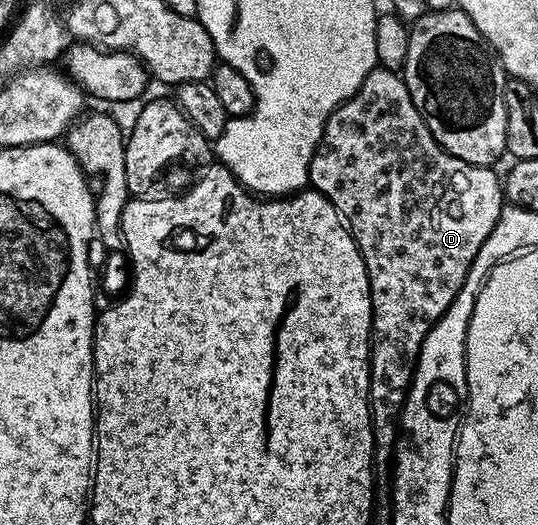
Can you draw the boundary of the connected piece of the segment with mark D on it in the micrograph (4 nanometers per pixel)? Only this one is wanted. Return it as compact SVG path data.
M382 66L375 67L361 82L361 86L351 95L347 101L325 122L323 131L323 143L313 154L311 159L310 187L320 192L330 204L336 208L343 217L348 228L351 229L351 237L355 239L355 245L359 253L363 255L363 261L367 267L367 277L371 287L371 429L375 439L375 487L379 490L390 489L393 483L393 472L389 465L393 460L395 441L399 434L399 418L403 414L403 404L409 398L411 377L415 374L415 361L419 355L419 348L423 345L423 339L429 334L429 330L445 314L445 310L457 298L481 246L489 238L493 226L497 226L497 218L505 207L505 193L501 183L501 176L495 173L494 167L482 168L469 162L461 162L453 154L449 154L433 138L429 126L421 118L417 106L413 106L411 95L407 89L407 83L403 81L398 71Z

